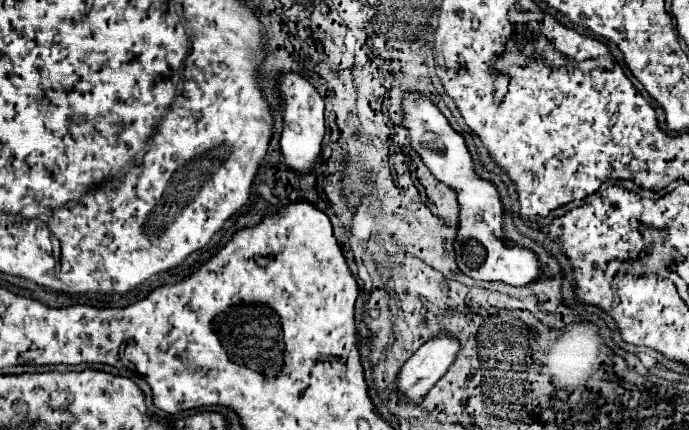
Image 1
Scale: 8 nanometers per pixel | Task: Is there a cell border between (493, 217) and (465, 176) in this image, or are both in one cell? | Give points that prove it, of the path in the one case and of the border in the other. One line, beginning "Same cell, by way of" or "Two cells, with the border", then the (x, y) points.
Same cell, by way of (489, 212)

